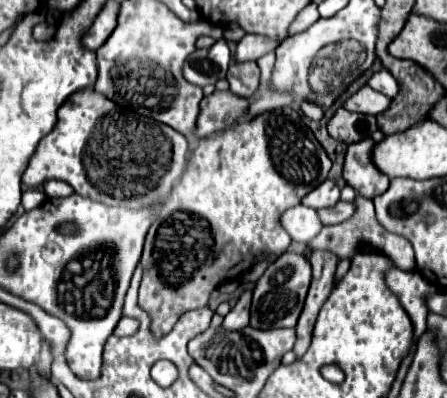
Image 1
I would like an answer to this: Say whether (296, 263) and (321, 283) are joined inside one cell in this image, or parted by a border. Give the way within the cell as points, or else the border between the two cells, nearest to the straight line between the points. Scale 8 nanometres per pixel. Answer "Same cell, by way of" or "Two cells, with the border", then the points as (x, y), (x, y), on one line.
Two cells, with the border (295, 327), (302, 313), (312, 281), (312, 265), (310, 264), (309, 257)

